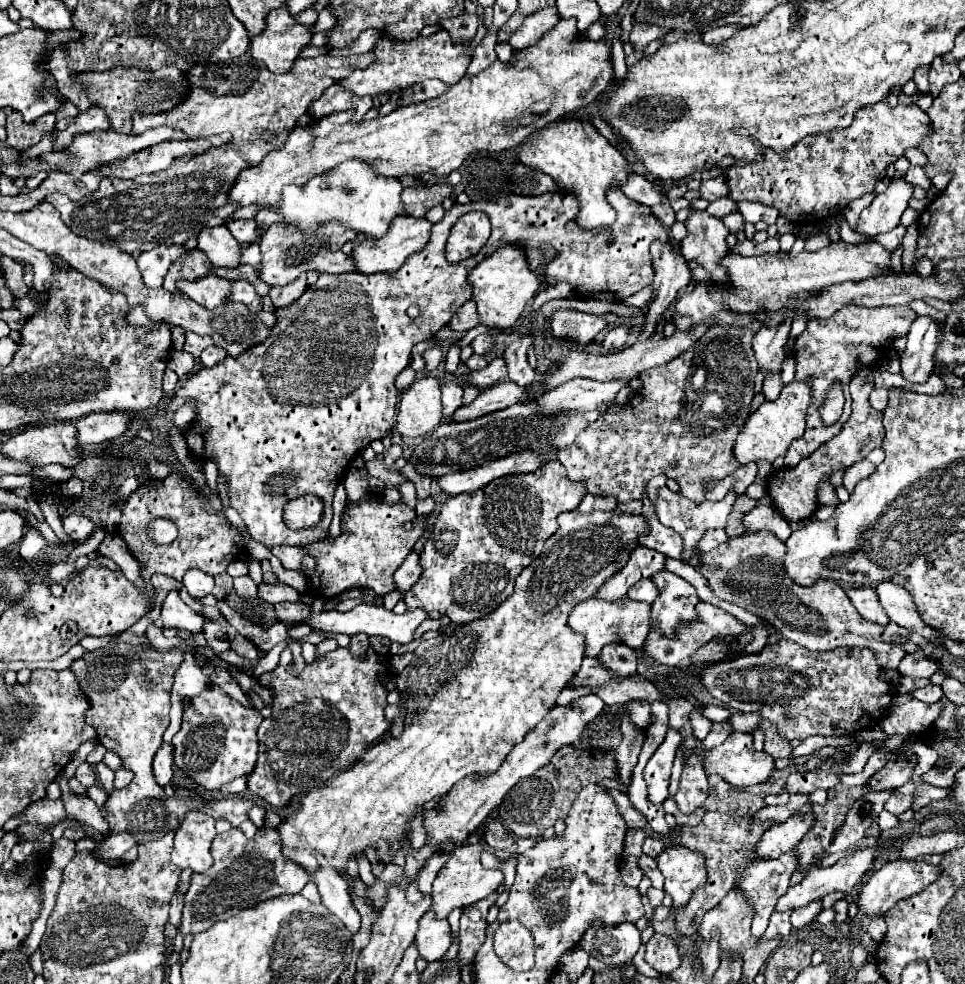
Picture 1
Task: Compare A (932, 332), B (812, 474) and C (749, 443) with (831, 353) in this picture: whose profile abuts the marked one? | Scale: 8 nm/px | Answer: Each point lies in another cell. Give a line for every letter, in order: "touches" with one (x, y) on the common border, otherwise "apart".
A: touches (911, 325)
B: touches (841, 427)
C: touches (805, 415)

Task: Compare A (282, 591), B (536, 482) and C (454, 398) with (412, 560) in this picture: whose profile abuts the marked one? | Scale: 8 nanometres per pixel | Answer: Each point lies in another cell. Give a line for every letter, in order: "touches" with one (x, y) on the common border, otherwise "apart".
A: apart
B: touches (419, 575)
C: apart

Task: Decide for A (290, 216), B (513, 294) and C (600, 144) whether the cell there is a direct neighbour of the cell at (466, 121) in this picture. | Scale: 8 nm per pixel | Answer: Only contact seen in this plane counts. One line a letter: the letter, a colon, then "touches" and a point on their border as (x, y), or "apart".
A: touches (330, 170)
B: apart
C: touches (556, 120)

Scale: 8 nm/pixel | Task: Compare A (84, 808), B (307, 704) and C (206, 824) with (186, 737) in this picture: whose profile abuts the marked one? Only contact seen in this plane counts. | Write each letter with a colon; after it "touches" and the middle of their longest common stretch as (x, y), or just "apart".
A: apart
B: touches (258, 746)
C: apart

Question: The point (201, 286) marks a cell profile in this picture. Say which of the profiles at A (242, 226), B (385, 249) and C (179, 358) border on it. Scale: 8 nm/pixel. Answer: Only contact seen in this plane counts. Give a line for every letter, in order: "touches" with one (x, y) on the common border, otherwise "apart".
A: apart
B: apart
C: apart

